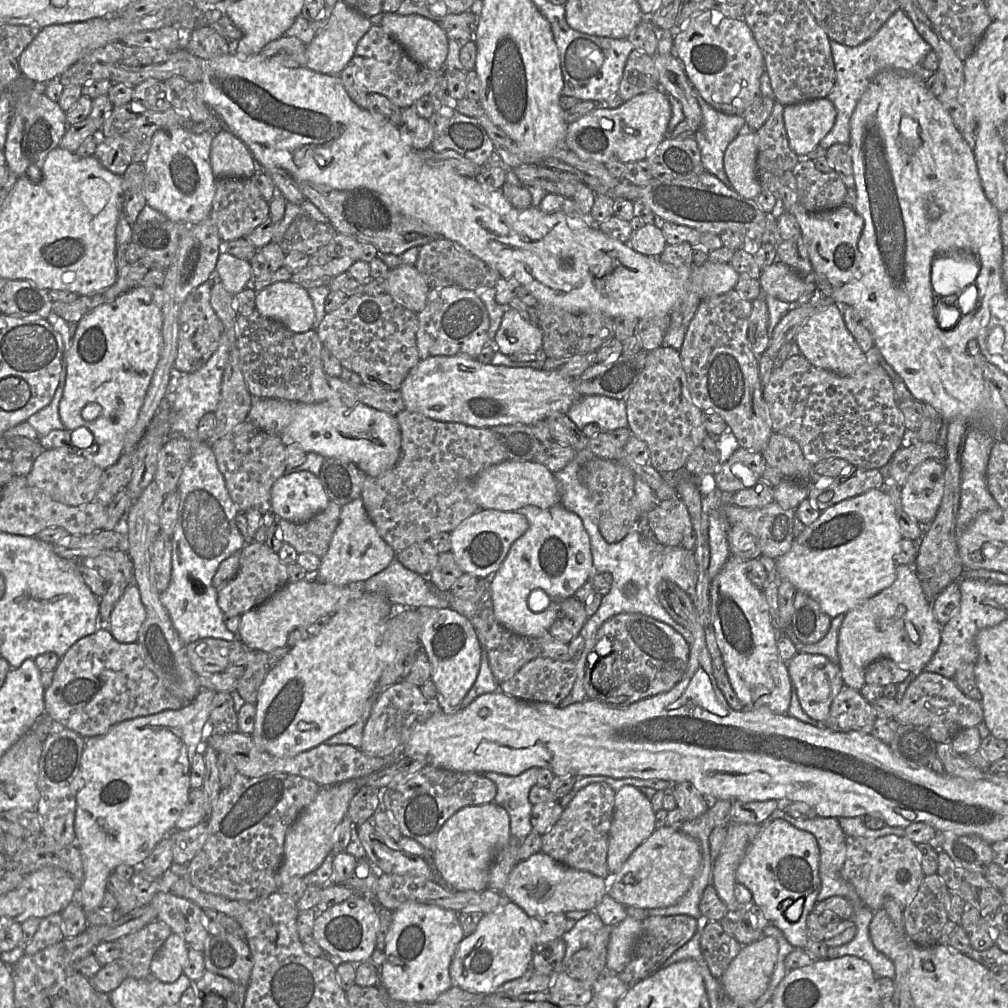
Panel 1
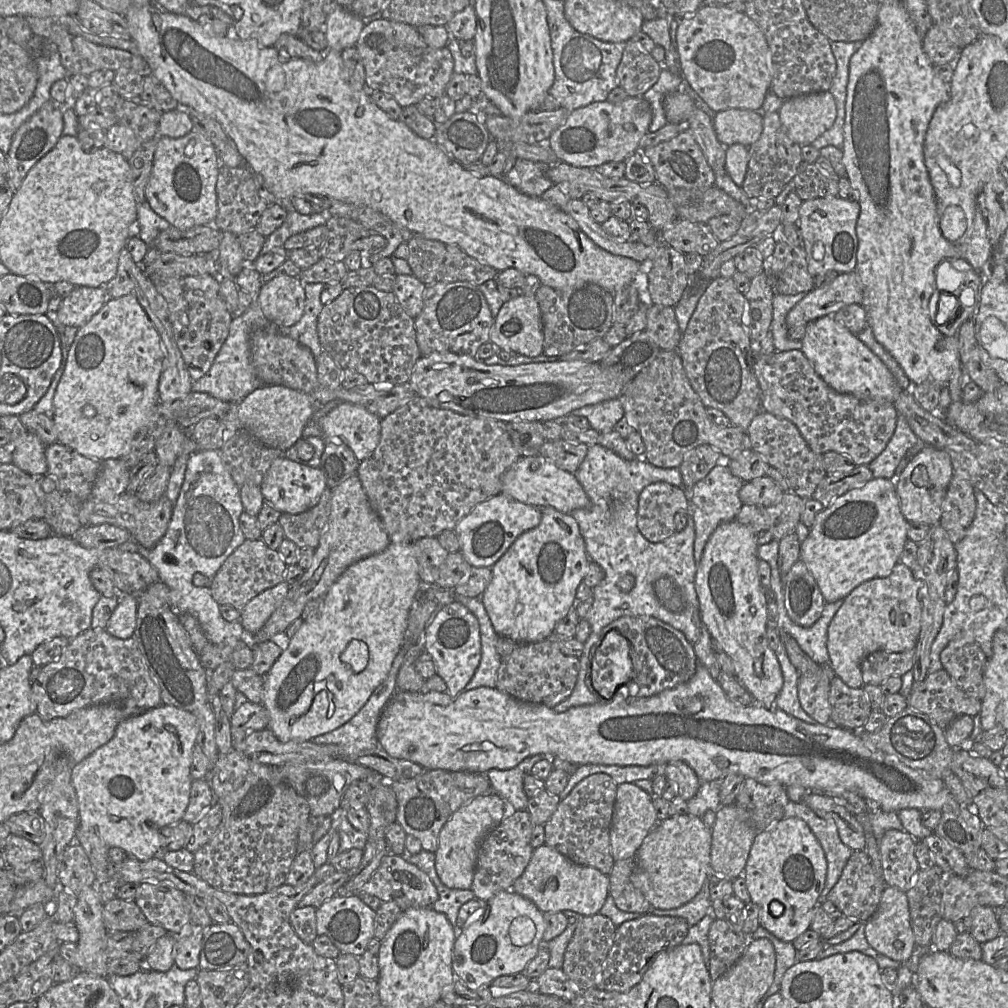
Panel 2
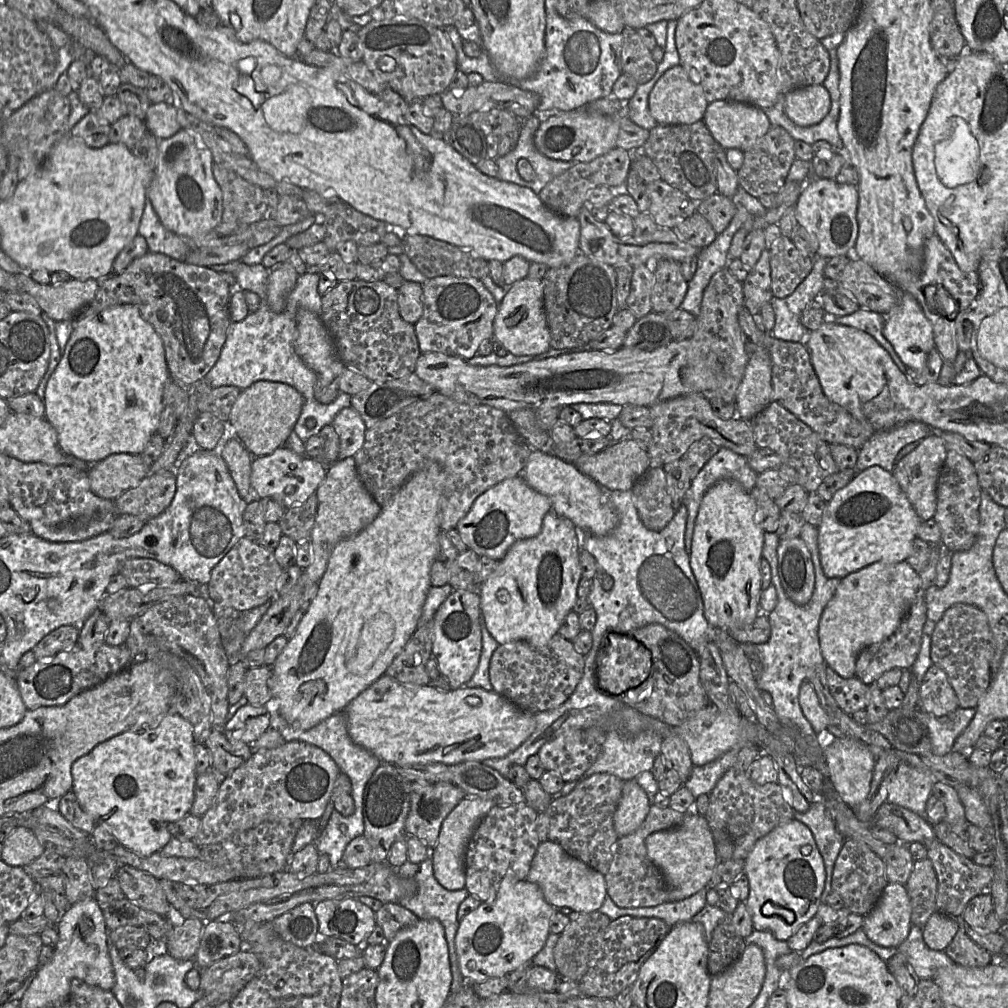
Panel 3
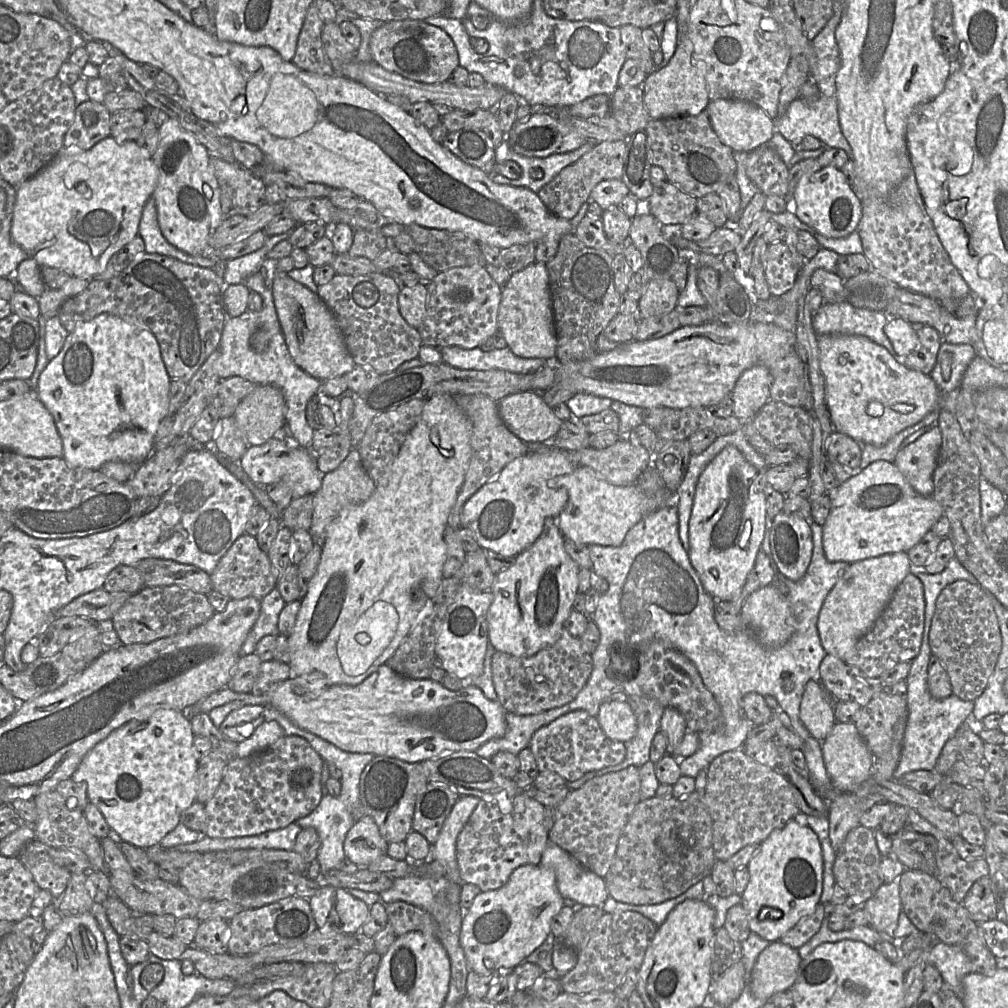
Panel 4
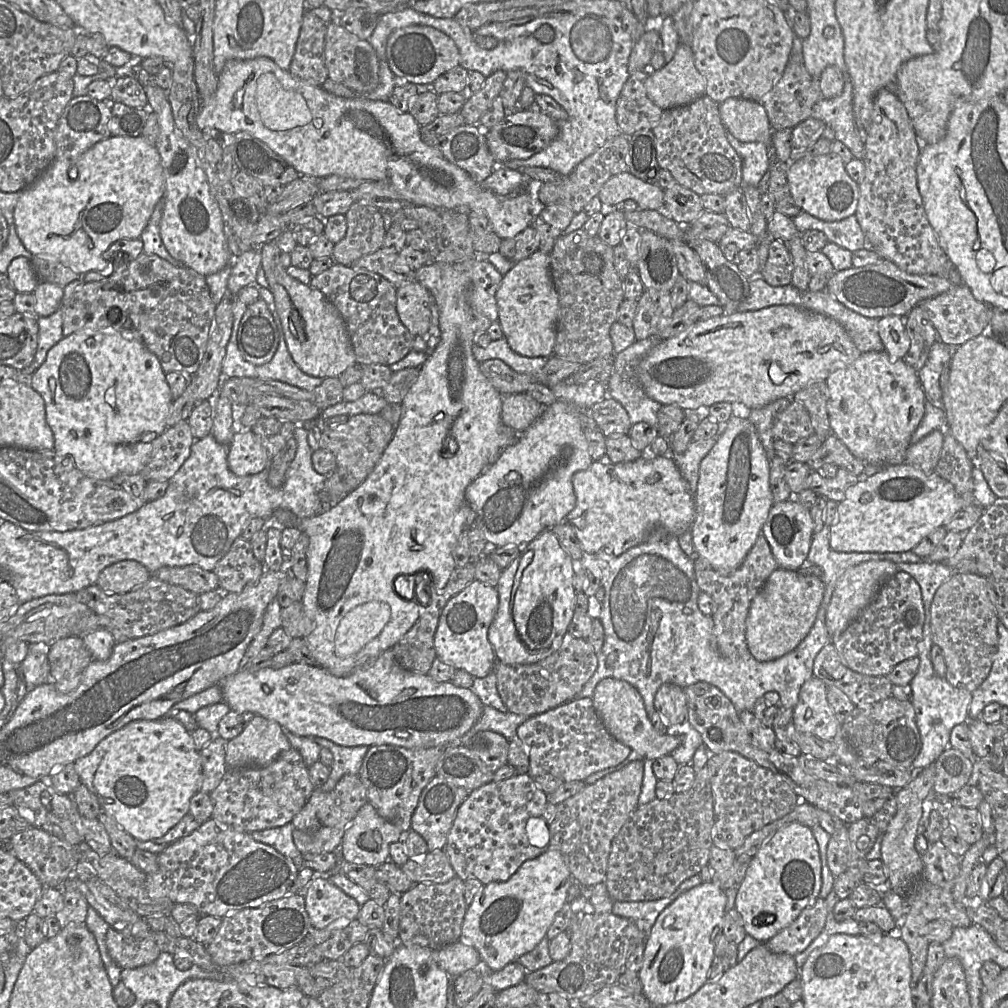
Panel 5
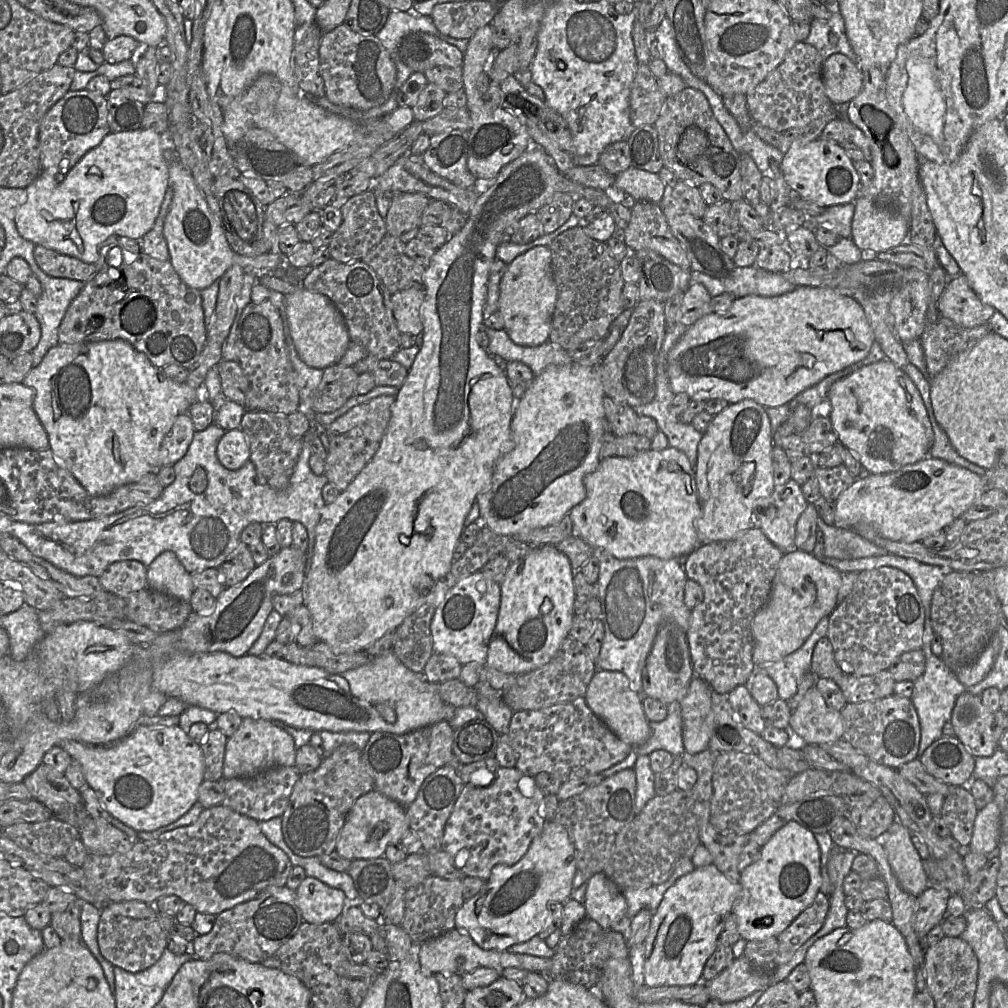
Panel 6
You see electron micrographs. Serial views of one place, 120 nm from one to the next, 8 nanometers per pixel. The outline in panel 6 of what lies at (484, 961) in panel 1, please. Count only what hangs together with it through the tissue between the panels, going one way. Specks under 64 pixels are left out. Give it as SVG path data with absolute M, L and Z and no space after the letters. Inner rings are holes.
M548 820L545 822L542 832L535 837L526 854L514 865L508 866L505 864L497 864L492 868L489 879L484 884L483 888L473 897L465 900L461 908L458 910L455 916L455 927L471 936L471 938L483 949L485 950L497 950L506 951L507 948L514 944L526 942L529 939L537 936L546 924L546 920L549 914L549 907L554 903L565 903L569 898L571 898L573 889L573 879L576 868L575 859L575 848L572 841L569 838L567 830L555 820Z

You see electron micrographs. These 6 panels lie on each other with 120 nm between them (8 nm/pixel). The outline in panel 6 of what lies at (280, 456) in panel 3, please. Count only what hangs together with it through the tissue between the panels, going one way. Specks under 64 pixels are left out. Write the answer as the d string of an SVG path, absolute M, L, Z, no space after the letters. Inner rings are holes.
M241 429L226 431L217 445L216 455L225 468L240 469L250 458L249 442L244 432Z

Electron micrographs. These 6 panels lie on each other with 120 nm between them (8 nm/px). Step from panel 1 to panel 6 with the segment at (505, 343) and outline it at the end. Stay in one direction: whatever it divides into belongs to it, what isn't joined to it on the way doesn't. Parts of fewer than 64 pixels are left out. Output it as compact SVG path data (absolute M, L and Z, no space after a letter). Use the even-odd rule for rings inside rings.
M535 246L508 264L500 282L498 310L504 319L504 329L515 344L534 347L549 341L557 296L558 290L552 274L549 246Z

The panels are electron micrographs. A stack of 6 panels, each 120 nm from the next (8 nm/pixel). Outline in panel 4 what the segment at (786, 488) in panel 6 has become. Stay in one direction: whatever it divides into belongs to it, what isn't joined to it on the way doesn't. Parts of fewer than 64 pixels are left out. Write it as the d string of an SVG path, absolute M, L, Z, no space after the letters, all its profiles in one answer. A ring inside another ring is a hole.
M781 511L773 518L769 534L772 559L778 571L791 581L800 580L812 558L813 538L809 523Z

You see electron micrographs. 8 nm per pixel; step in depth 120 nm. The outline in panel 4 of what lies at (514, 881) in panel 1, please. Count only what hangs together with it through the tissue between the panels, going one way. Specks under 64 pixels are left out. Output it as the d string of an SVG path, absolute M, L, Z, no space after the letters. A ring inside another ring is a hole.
M548 842L541 858L540 865L555 872L557 886L563 898L571 898L583 906L604 906L609 897L604 878L584 868L573 856L553 842Z

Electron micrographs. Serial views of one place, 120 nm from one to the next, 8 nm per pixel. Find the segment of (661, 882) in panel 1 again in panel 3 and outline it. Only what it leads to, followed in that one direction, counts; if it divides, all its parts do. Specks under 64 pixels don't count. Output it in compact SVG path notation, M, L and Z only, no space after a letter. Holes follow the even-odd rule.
M693 810L678 826L650 834L645 843L648 856L666 881L668 901L683 900L707 887L719 862L708 821Z

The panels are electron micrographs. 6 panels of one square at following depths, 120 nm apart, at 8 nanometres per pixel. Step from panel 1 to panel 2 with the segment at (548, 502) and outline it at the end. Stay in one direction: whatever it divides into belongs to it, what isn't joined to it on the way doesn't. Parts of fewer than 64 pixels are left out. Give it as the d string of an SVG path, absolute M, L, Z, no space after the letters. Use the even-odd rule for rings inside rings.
M540 454L519 458L503 474L501 482L502 494L538 508L552 507L559 512L570 513L590 505L590 500L574 473L558 468Z

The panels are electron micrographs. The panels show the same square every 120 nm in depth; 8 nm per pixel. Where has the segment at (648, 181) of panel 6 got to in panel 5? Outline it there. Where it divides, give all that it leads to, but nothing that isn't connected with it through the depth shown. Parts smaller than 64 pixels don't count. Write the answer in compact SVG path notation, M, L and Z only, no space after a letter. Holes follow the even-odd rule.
M628 171L610 177L601 187L598 198L606 209L632 199L640 209L663 210L664 189L657 183L647 183Z

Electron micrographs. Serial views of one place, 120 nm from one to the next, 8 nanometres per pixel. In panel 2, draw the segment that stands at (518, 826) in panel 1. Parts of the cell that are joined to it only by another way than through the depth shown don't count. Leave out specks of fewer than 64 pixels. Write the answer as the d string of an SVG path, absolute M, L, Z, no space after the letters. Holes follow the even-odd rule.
M541 754L529 756L514 768L491 769L484 774L490 782L491 789L504 799L508 810L527 810L529 798L523 789L524 778L531 773L533 765L545 757Z

